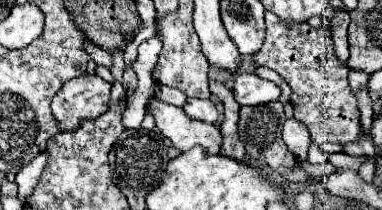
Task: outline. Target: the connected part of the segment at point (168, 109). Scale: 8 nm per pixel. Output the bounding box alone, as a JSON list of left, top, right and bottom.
[147,98,221,154]

